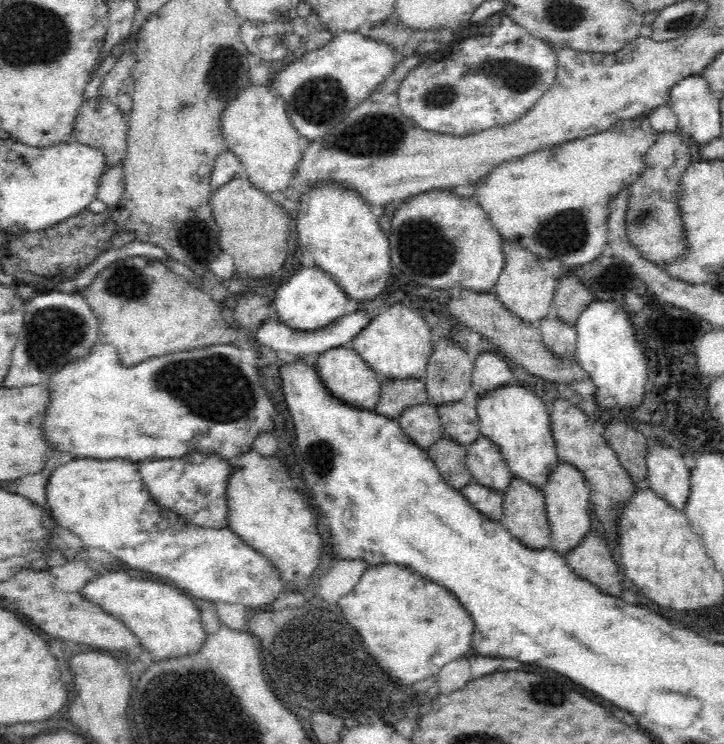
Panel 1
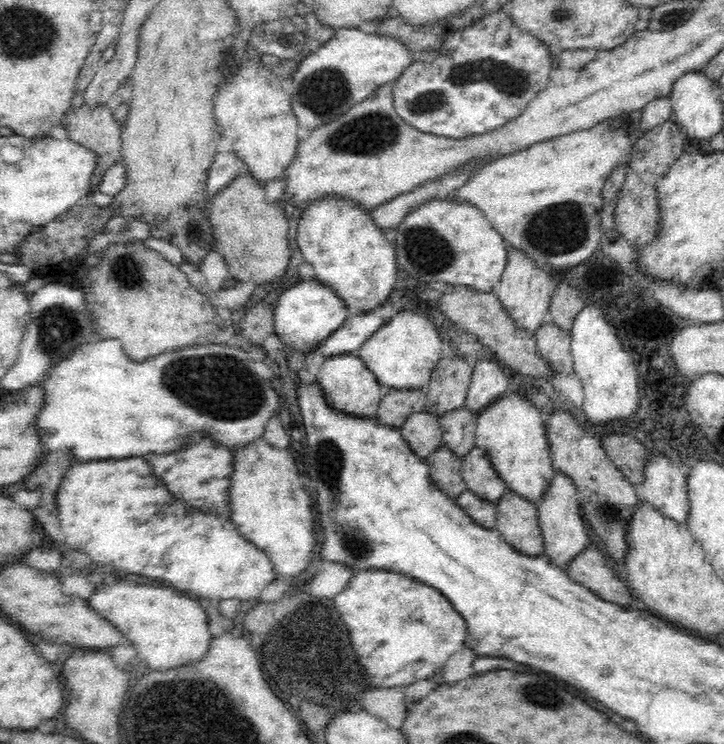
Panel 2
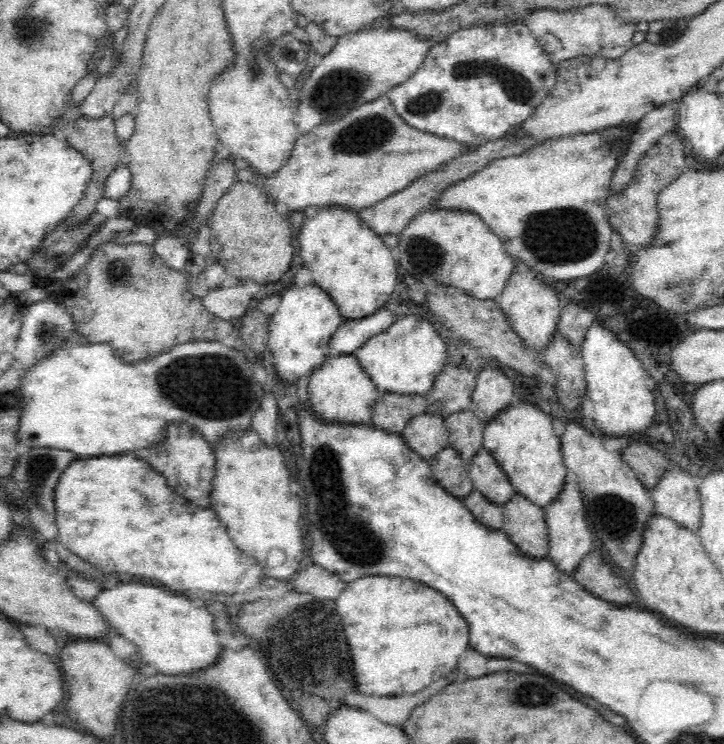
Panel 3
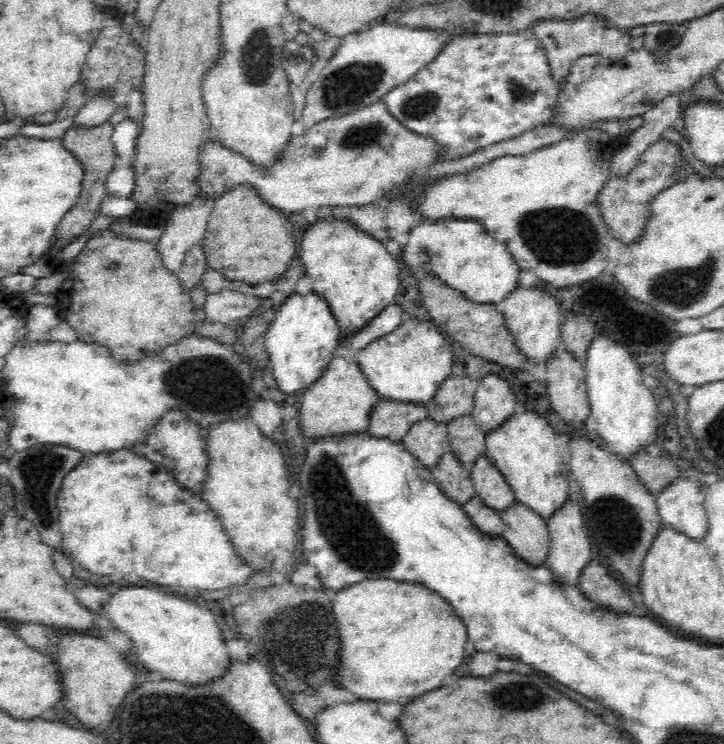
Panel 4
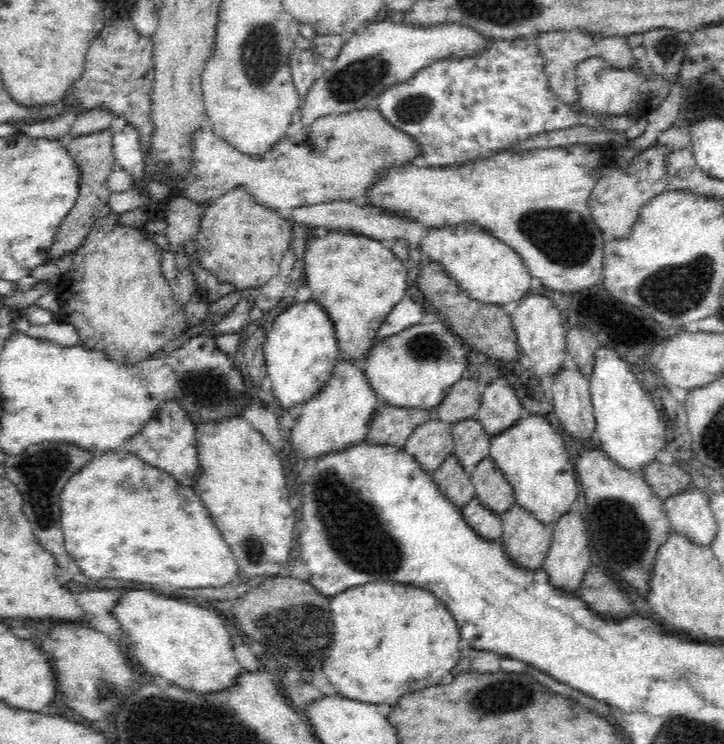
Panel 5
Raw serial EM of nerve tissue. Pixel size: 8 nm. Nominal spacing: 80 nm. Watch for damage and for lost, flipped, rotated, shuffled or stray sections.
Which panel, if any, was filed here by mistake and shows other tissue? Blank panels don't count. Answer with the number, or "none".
none

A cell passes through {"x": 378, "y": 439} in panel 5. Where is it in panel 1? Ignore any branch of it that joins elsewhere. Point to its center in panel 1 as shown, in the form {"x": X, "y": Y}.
{"x": 395, "y": 396}

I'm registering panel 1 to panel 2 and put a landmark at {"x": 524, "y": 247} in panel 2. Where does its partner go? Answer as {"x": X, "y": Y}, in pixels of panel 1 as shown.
{"x": 527, "y": 252}

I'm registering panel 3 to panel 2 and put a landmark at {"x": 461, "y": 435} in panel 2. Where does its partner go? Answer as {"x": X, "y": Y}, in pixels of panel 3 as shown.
{"x": 466, "y": 431}

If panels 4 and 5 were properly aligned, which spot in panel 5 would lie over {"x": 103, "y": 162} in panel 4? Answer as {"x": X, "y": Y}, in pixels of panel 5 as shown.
{"x": 106, "y": 162}

